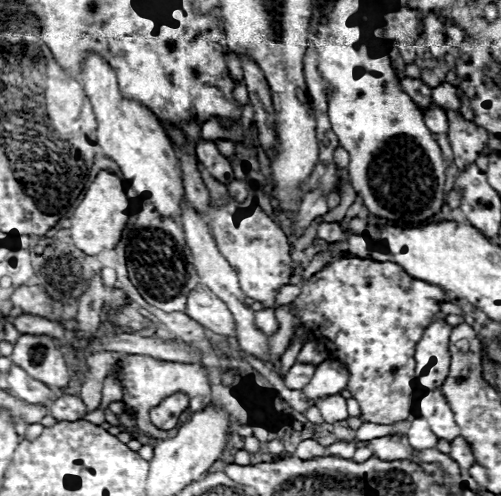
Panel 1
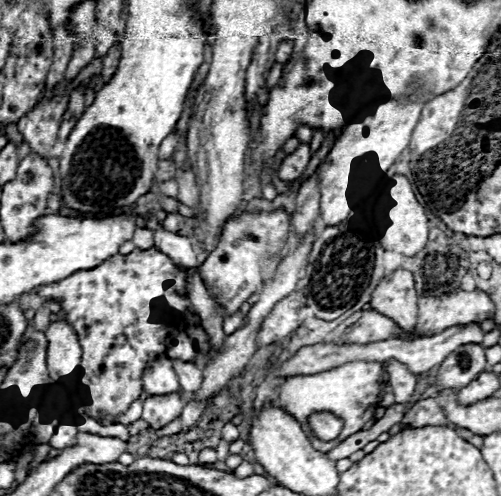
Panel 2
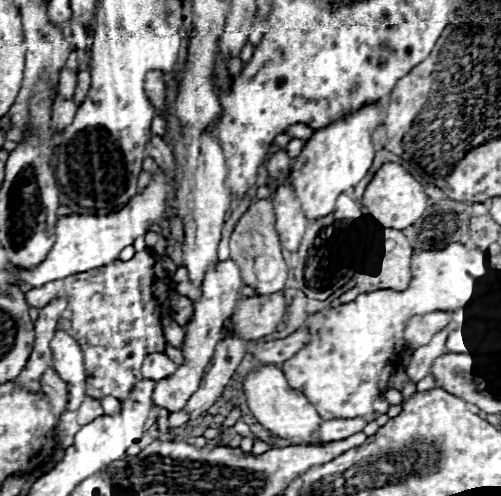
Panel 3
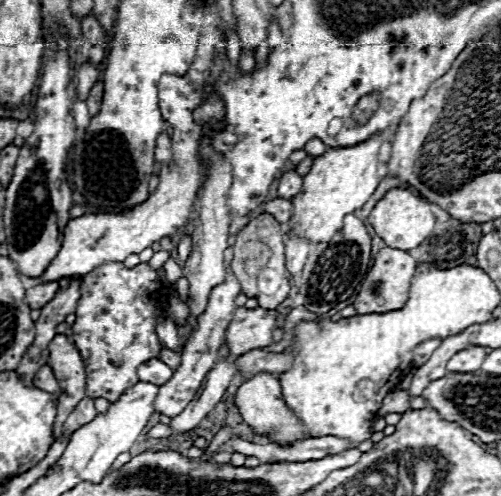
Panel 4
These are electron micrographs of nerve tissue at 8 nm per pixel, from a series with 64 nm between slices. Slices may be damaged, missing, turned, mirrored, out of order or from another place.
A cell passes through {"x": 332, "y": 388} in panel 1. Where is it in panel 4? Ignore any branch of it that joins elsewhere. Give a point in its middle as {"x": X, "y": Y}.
{"x": 155, "y": 372}

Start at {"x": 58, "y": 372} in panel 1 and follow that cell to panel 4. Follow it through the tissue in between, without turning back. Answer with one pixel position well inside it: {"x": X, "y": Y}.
{"x": 468, "y": 362}

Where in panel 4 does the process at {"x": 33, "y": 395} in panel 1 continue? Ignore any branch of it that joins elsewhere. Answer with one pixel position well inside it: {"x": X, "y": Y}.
{"x": 500, "y": 361}

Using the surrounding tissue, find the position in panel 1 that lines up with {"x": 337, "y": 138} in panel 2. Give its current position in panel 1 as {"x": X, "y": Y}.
{"x": 173, "y": 141}

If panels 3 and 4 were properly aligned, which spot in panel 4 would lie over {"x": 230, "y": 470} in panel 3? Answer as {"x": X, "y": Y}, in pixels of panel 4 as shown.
{"x": 223, "y": 480}

